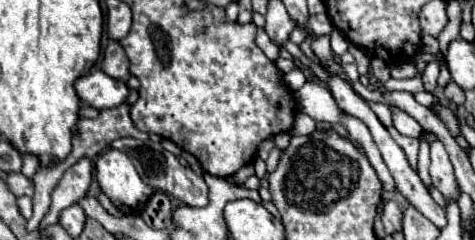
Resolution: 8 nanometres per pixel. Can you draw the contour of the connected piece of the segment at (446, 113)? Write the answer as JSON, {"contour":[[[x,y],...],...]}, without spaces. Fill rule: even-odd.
{"contour":[[[441,107],[441,109],[439,109],[439,119],[449,127],[449,131],[451,131],[451,135],[453,135],[453,137],[455,137],[455,135],[459,135],[459,121],[457,121],[457,117],[453,115],[453,111],[451,111],[451,109]]]}

